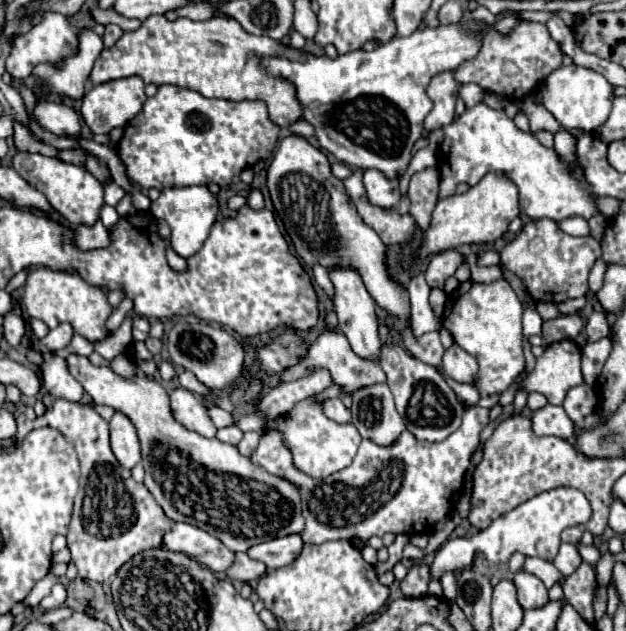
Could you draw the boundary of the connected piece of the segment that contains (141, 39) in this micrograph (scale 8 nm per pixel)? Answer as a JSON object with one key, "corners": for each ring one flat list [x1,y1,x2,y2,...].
{"corners":[[150,16,144,20,142,28,136,32,126,32,112,48,106,48,100,58,94,62,94,68,90,72,90,80,94,84,128,78,128,76,140,76,146,84,176,84,182,88,190,88,200,92,206,98,226,98,226,100,264,100,268,104,270,120,278,126,290,126,298,120,302,120,302,106,296,98,296,88,286,78,274,78,262,68,262,60,266,56,280,56,288,60,300,60,304,62,304,54,296,48,284,46,282,42,276,42,274,38,254,36,248,34,234,18,228,16,214,16,206,22,192,22,188,18,178,18,174,22,166,20,164,16]]}

